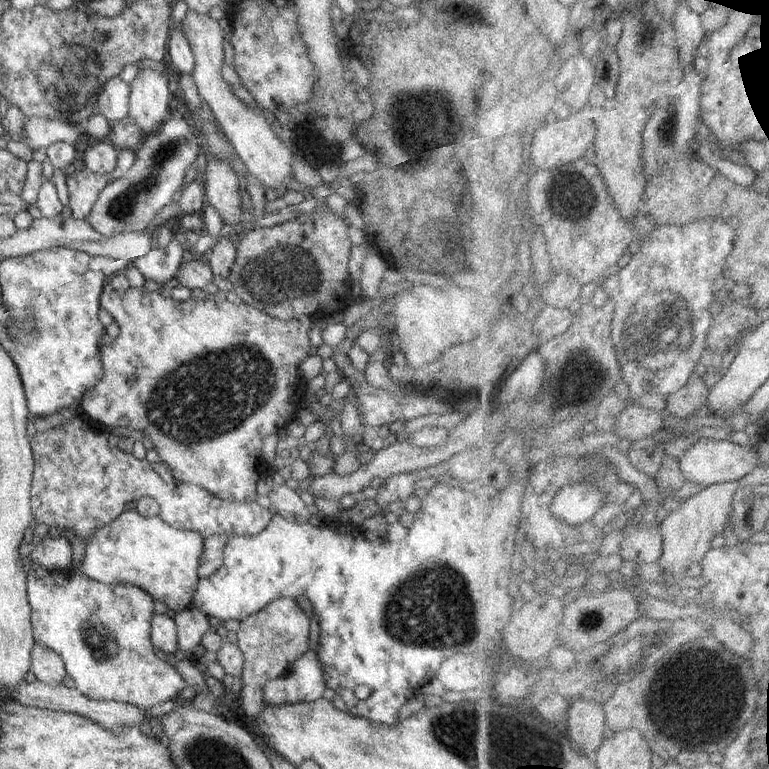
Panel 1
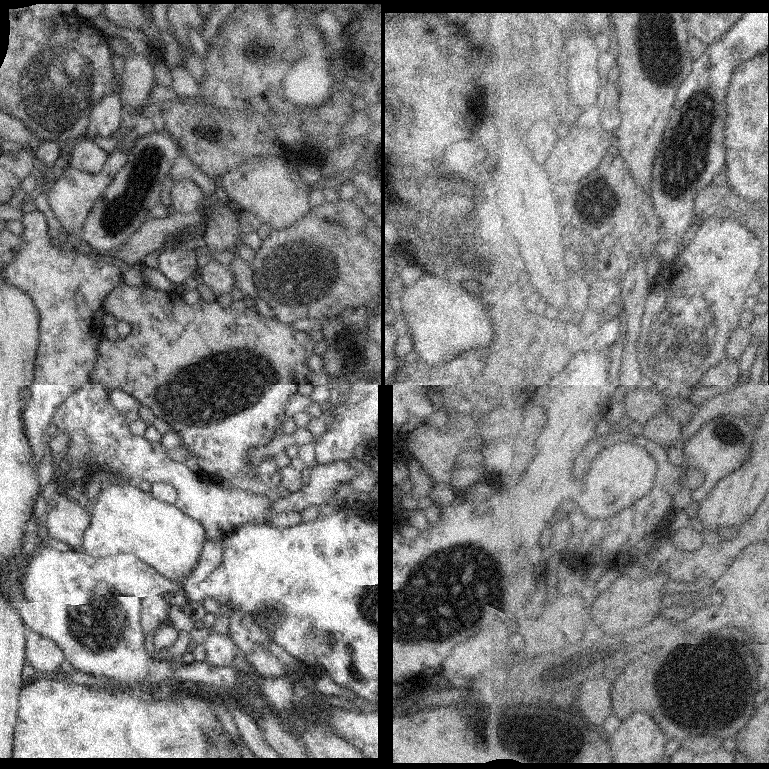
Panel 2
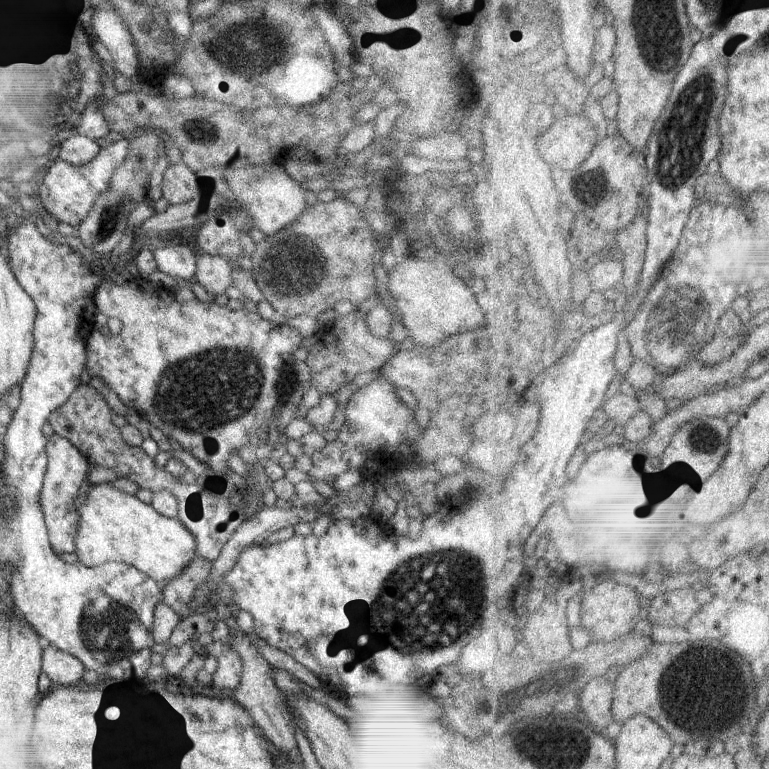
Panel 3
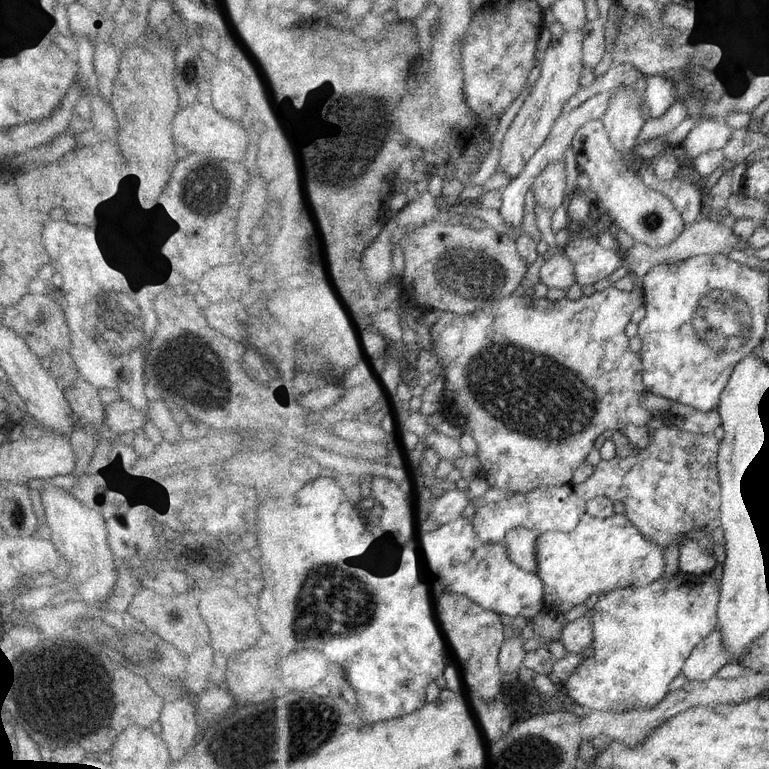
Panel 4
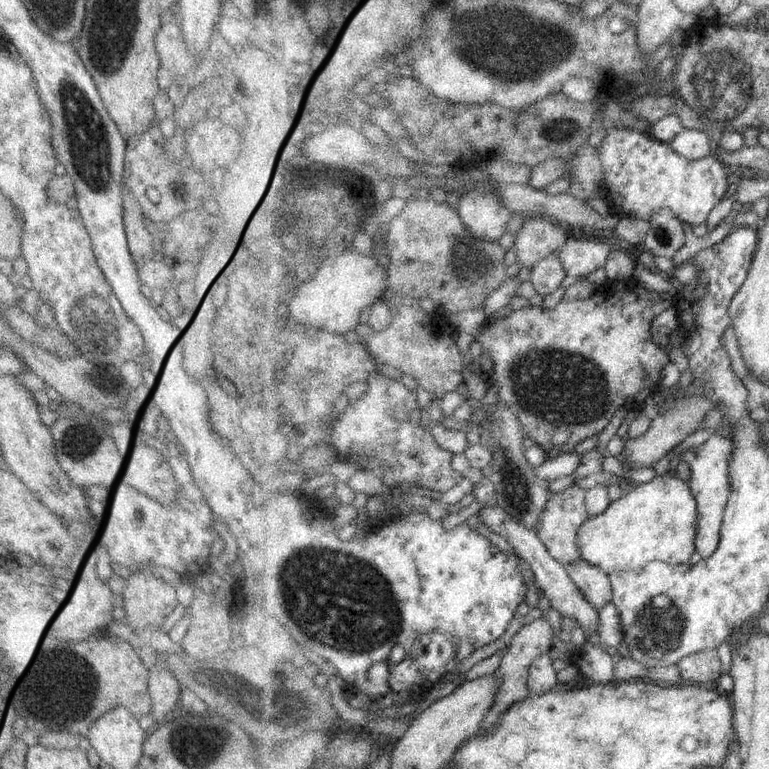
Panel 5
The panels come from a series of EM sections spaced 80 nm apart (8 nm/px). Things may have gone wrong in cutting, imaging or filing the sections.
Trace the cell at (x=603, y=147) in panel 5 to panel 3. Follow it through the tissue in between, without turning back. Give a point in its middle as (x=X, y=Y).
(x=68, y=191)

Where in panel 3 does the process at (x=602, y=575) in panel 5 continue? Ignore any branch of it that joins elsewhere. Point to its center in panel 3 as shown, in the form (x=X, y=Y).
(x=177, y=594)

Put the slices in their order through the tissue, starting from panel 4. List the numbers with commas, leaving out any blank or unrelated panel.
4, 1, 2, 3, 5

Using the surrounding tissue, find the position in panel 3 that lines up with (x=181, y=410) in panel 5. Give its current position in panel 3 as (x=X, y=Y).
(x=578, y=415)

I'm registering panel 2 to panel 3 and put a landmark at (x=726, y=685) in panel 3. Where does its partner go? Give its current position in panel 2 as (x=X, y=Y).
(x=725, y=678)

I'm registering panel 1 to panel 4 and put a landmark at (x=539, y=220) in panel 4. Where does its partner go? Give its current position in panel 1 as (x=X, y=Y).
(x=232, y=213)

